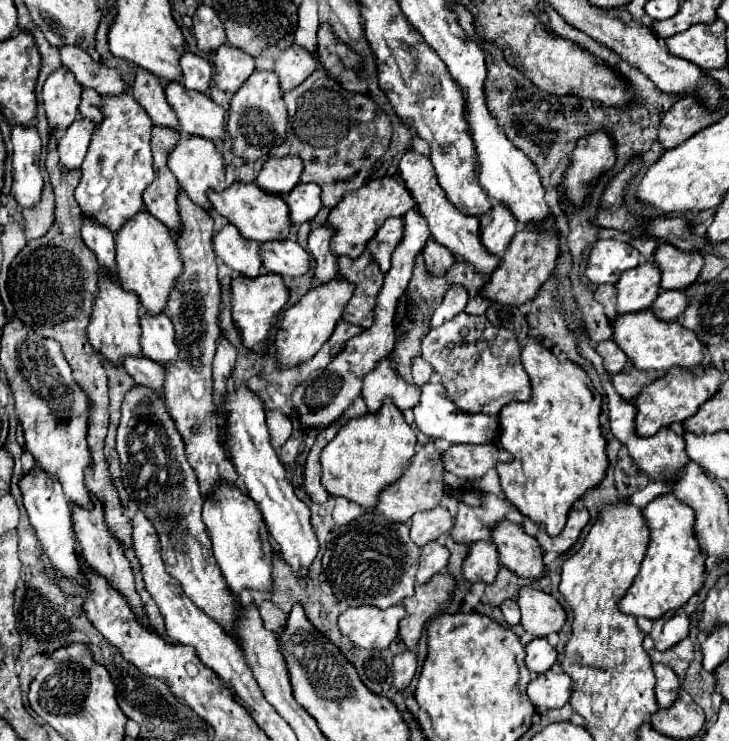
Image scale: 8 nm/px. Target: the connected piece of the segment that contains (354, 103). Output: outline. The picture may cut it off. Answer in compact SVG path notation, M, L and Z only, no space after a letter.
M316 69L296 89L284 93L288 105L288 137L280 147L270 151L270 157L298 155L304 161L304 183L318 183L322 187L322 203L332 209L350 189L362 187L376 161L386 153L392 137L388 115L368 97L344 91L322 69Z

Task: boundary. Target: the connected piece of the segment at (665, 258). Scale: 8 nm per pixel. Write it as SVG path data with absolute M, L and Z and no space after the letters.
M660 243L654 261L662 269L662 289L686 289L690 287L704 265L704 257L696 251L684 253L670 243Z

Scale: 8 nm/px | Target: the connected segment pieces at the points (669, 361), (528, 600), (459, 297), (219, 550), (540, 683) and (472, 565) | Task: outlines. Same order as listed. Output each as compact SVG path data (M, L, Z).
M652 309L640 311L636 315L616 315L616 319L612 321L612 331L614 343L628 355L636 369L654 369L666 373L672 365L680 365L692 371L702 367L704 345L696 339L696 335L676 321L656 319L652 315Z
M522 587L520 597L518 597L518 605L522 611L522 627L524 627L524 631L532 633L534 637L548 637L550 633L560 633L562 625L566 623L564 607L550 593L544 593L540 589Z
M452 287L444 301L438 305L438 309L434 311L434 317L432 317L432 327L440 327L444 321L452 319L456 313L462 313L466 307L466 289L462 287Z
M232 485L216 487L216 493L204 501L202 511L204 523L214 543L214 557L222 569L222 575L228 581L232 593L240 595L242 589L272 593L272 543L268 537L266 523L260 515L256 503Z
M544 673L538 675L528 685L528 697L532 703L548 707L548 709L560 709L568 703L572 693L572 681L566 673Z
M476 541L470 545L470 553L464 559L464 577L470 583L492 583L500 569L498 551L492 541Z

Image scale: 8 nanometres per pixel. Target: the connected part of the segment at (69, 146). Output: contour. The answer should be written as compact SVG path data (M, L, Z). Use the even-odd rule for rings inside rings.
M86 117L76 119L66 131L64 137L58 143L58 155L60 165L66 169L78 169L84 161L84 155L88 151L88 143L92 139L92 127L94 123Z

